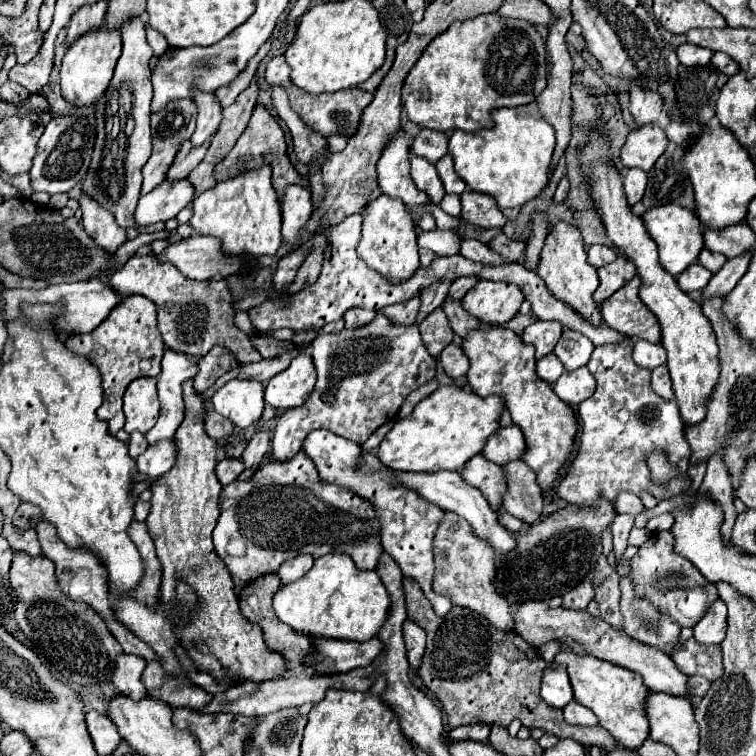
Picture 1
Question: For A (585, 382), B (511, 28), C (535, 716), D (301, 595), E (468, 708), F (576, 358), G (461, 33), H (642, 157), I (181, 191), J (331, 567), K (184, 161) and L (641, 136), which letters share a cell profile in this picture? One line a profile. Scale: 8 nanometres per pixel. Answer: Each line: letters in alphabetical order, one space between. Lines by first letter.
A
B G
C E
D J
F
H L
I
K

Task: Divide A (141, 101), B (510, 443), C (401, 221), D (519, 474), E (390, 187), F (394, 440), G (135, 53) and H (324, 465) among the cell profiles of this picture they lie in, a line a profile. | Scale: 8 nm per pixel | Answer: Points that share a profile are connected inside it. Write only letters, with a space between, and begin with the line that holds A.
A G
B
C
D
E
F
H

